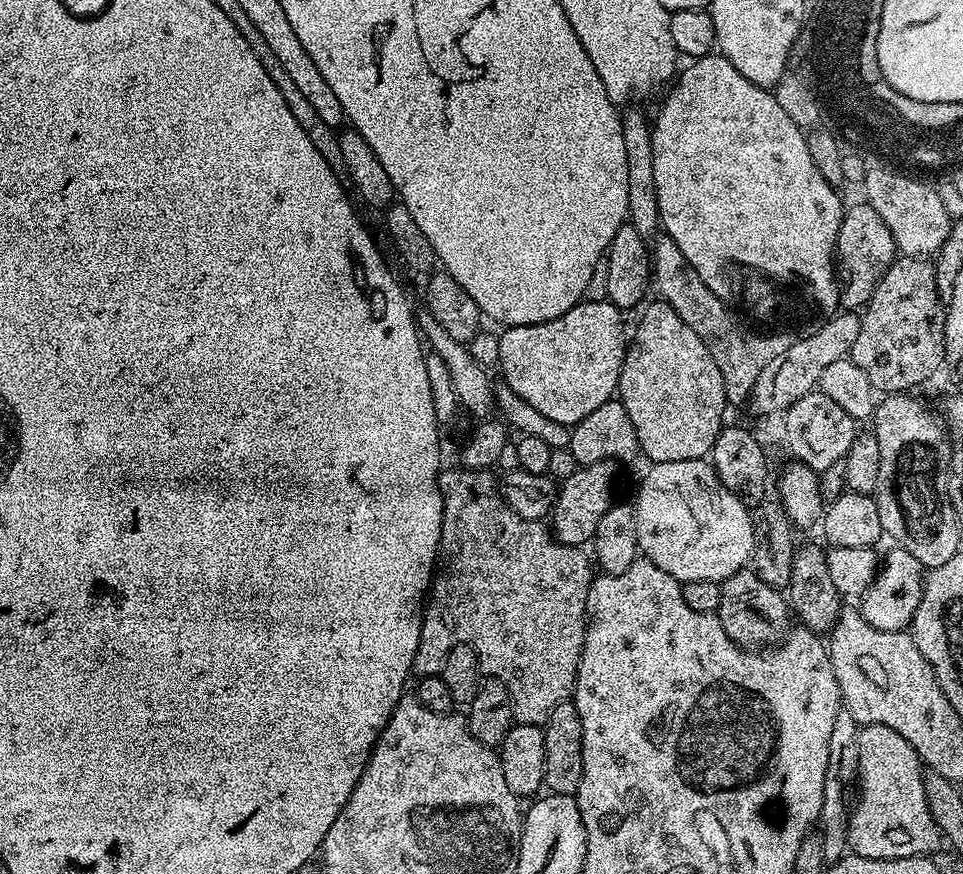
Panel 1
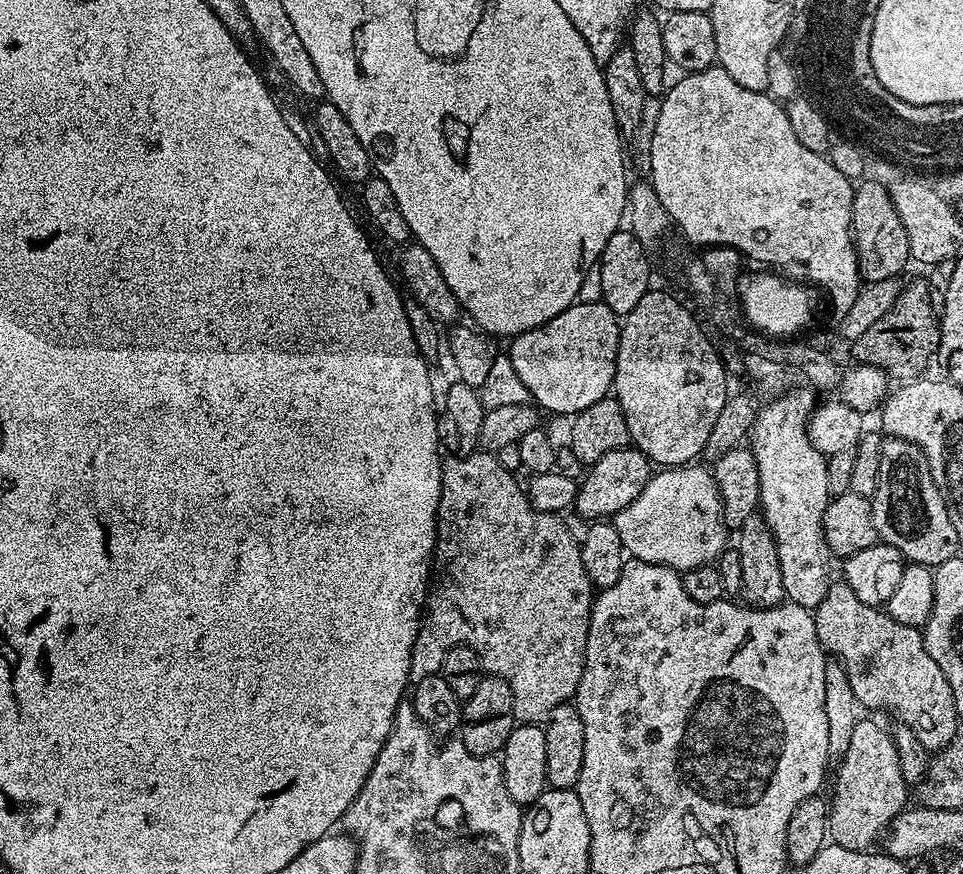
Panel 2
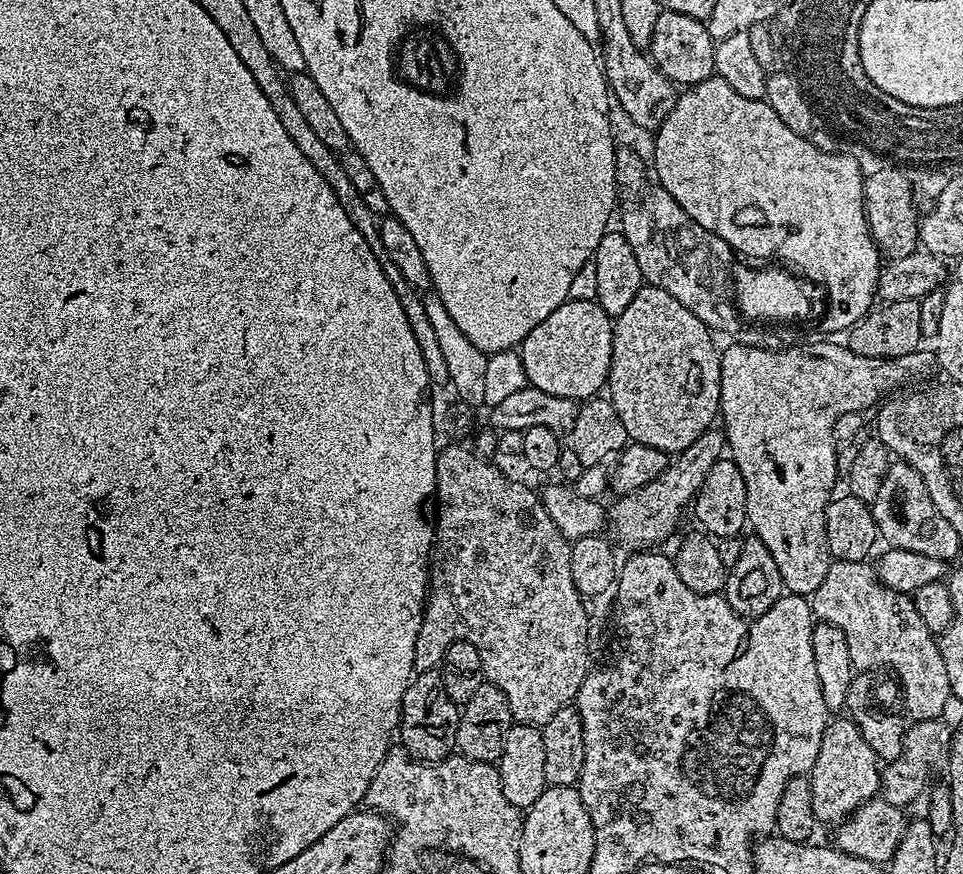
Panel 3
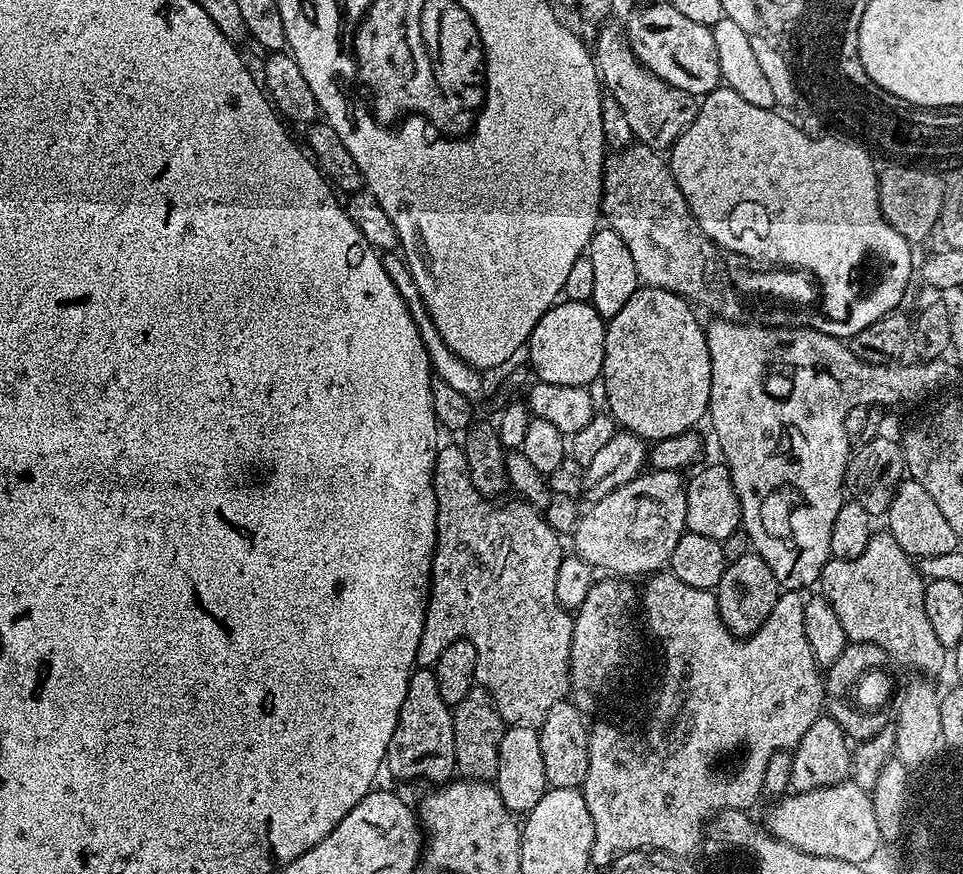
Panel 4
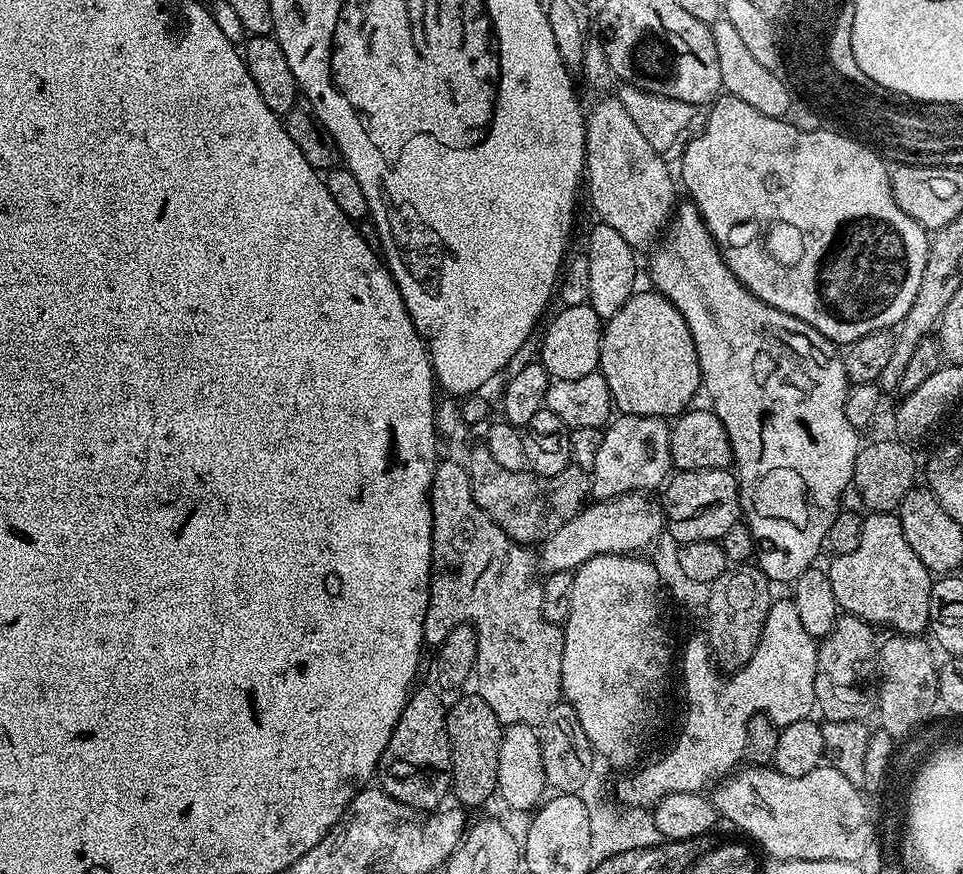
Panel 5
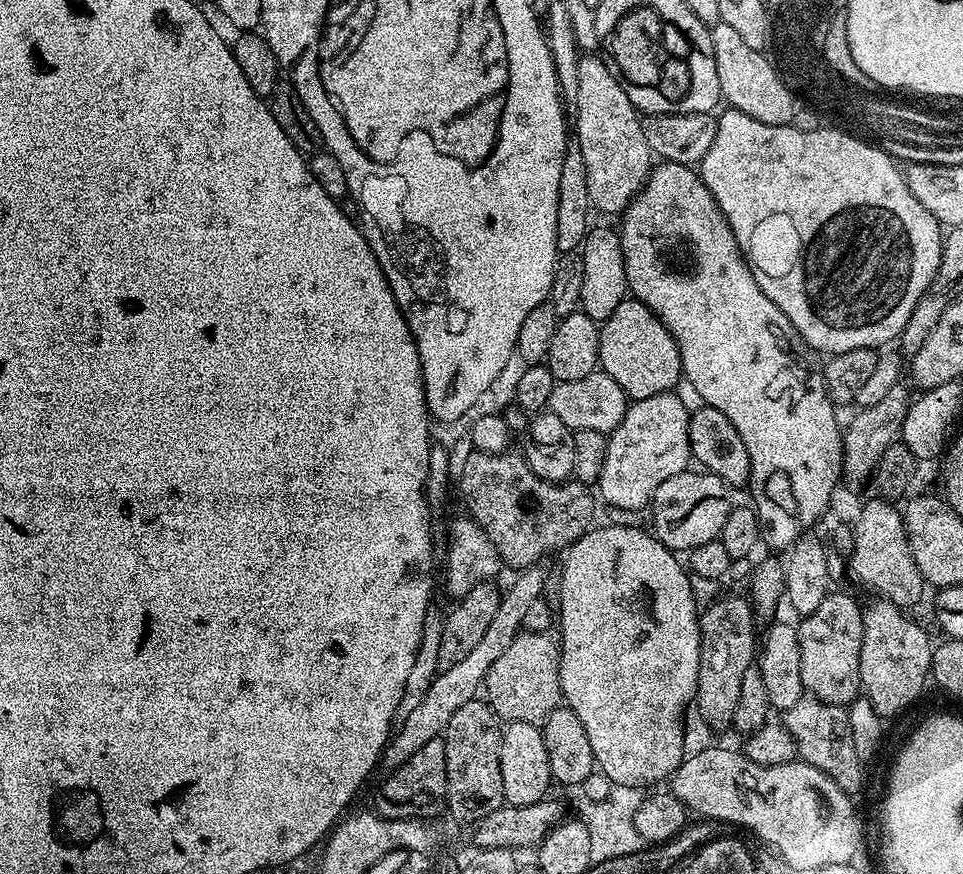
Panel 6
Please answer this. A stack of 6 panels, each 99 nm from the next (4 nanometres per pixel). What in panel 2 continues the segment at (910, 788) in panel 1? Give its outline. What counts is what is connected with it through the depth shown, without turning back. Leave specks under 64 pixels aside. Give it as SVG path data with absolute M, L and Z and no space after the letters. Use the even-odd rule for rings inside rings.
M857 719L844 756L839 757L836 785L828 810L828 834L831 843L846 850L863 852L871 849L876 839L891 829L892 821L909 803L910 785L902 774L896 744L886 727L872 720Z

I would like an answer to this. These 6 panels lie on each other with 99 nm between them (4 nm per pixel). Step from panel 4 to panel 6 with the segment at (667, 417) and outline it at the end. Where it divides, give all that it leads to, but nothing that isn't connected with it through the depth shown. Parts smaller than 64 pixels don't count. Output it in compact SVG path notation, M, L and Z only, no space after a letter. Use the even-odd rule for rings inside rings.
M625 298L618 306L618 310L614 310L614 314L610 314L610 318L602 321L599 329L602 337L602 355L599 367L606 374L610 374L610 378L614 378L614 382L618 382L618 386L622 386L629 401L650 398L651 395L663 392L672 392L676 388L675 384L681 383L682 373L678 346L666 330L666 326L642 301L635 298Z

